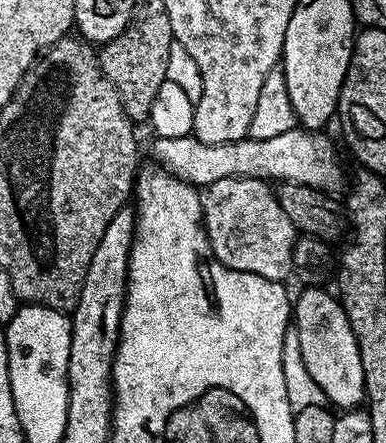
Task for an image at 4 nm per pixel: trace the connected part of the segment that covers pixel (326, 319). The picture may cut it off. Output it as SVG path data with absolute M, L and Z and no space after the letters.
M321 286L302 287L292 305L291 320L299 334L299 350L303 352L307 374L319 382L319 390L323 390L326 401L334 409L353 410L360 405L357 403L365 400L363 362L359 359L359 346L344 306L332 291L323 289Z

